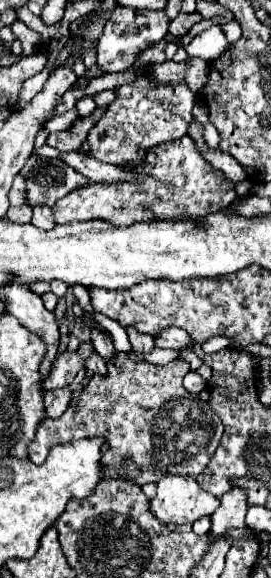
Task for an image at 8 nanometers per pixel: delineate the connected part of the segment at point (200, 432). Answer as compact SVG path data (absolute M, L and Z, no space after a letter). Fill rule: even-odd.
M119 352L107 368L107 376L95 374L91 378L87 390L81 392L77 410L67 408L63 416L41 422L37 438L29 446L29 460L43 464L53 446L83 438L105 438L101 448L101 480L129 480L143 486L173 474L199 476L219 446L223 424L209 402L197 396L191 398L183 388L183 376L191 370L189 364L183 360L173 360L165 366L135 364L127 354Z

